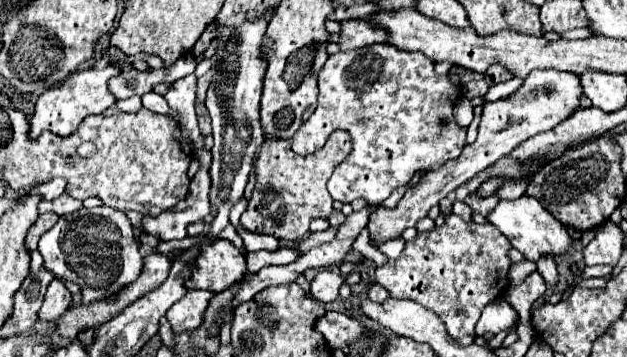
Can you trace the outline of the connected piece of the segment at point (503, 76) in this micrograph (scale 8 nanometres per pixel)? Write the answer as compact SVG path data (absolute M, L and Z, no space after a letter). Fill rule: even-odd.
M493 66L493 68L485 74L485 80L487 80L489 86L493 86L493 84L497 84L497 82L511 80L511 78L513 78L513 74L511 74L509 70L505 70L505 68L499 68L499 66Z

